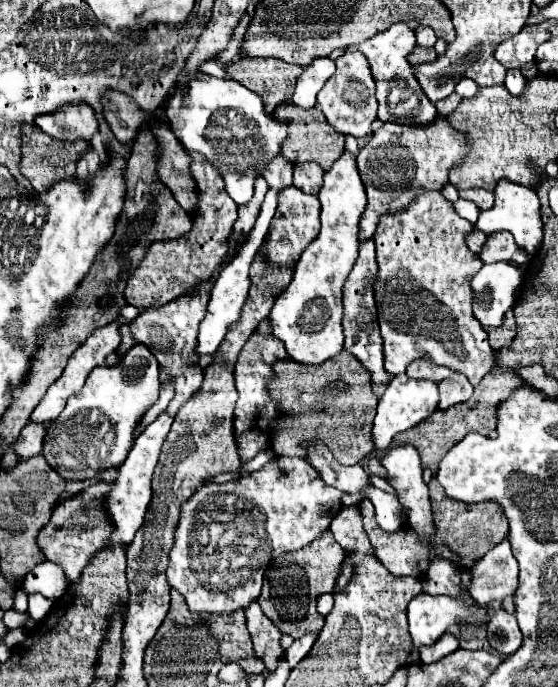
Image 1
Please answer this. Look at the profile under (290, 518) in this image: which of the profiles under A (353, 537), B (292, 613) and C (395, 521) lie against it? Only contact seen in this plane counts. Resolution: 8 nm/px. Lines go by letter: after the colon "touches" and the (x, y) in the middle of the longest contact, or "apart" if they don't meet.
A: touches (333, 516)
B: touches (309, 542)
C: touches (341, 499)

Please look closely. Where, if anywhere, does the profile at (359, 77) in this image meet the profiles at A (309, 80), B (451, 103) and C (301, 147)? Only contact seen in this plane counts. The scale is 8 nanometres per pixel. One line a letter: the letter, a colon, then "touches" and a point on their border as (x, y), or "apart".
A: touches (325, 82)
B: apart
C: touches (328, 122)

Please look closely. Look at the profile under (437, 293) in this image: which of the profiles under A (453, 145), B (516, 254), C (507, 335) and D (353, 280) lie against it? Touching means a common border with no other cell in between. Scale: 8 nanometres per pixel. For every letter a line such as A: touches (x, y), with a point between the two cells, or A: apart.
A: touches (403, 208)
B: touches (480, 258)
C: touches (487, 339)
D: touches (376, 306)

